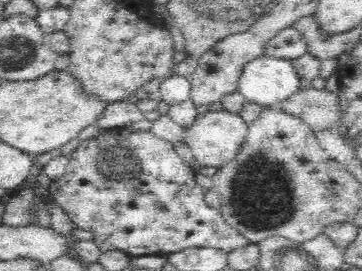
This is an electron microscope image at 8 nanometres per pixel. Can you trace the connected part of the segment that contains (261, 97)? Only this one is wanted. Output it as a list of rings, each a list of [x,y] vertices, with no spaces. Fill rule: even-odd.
[[[259,55],[238,74],[236,92],[245,102],[277,106],[300,88],[299,79],[290,59]]]

